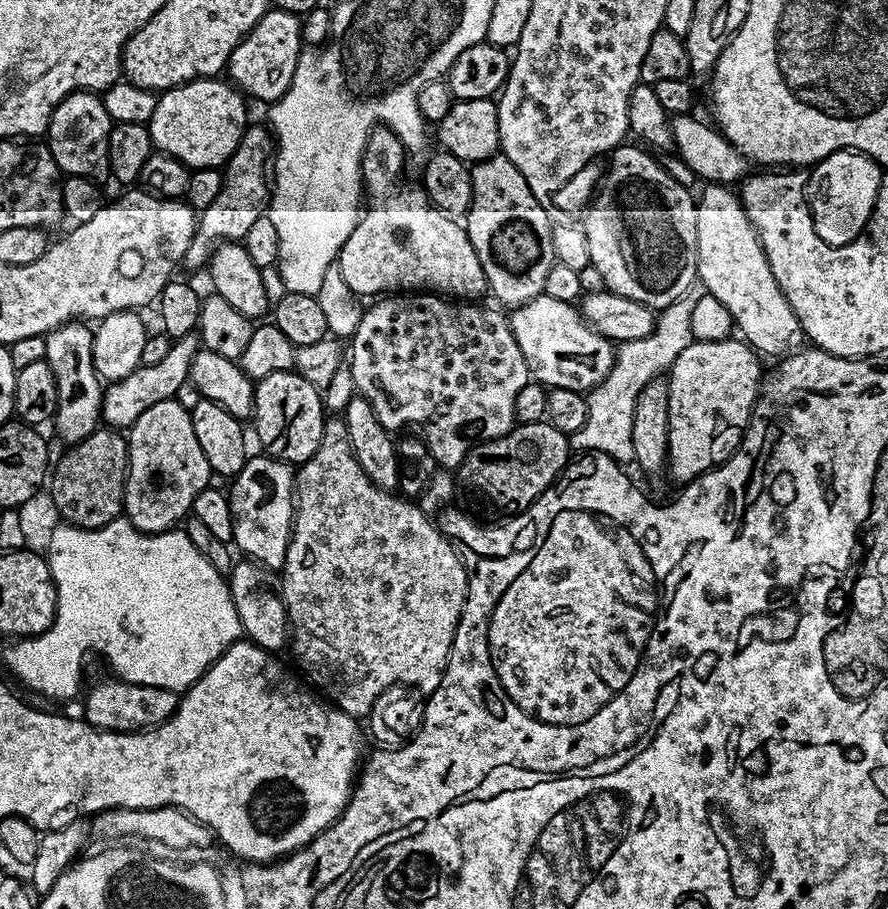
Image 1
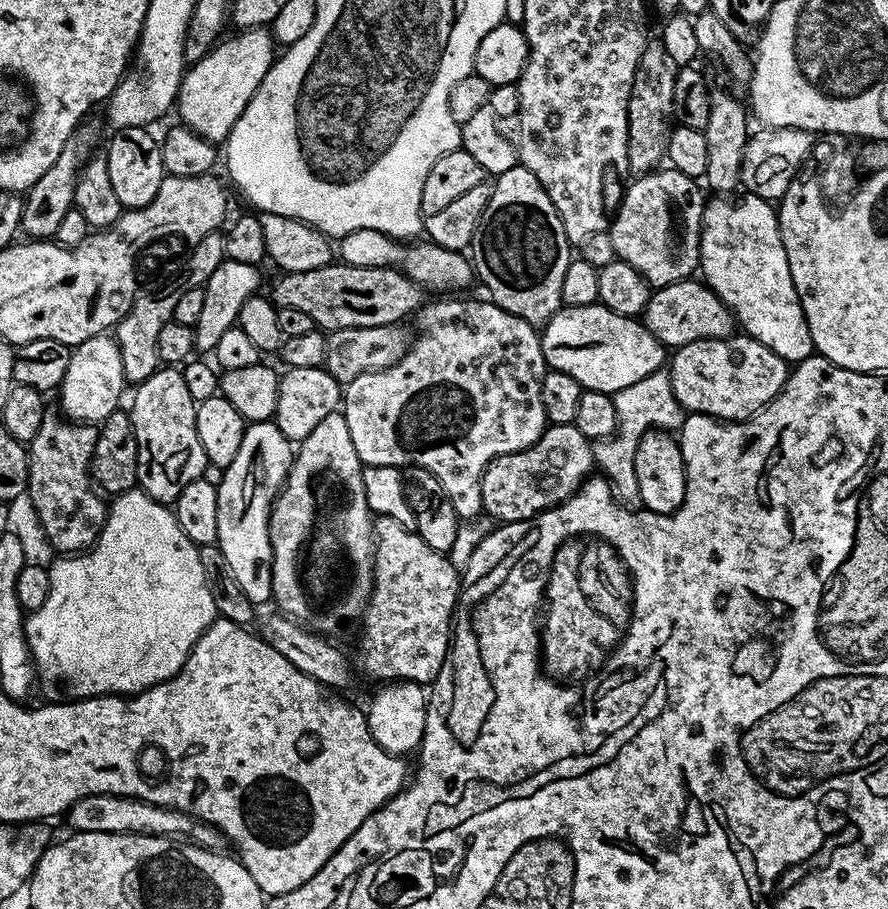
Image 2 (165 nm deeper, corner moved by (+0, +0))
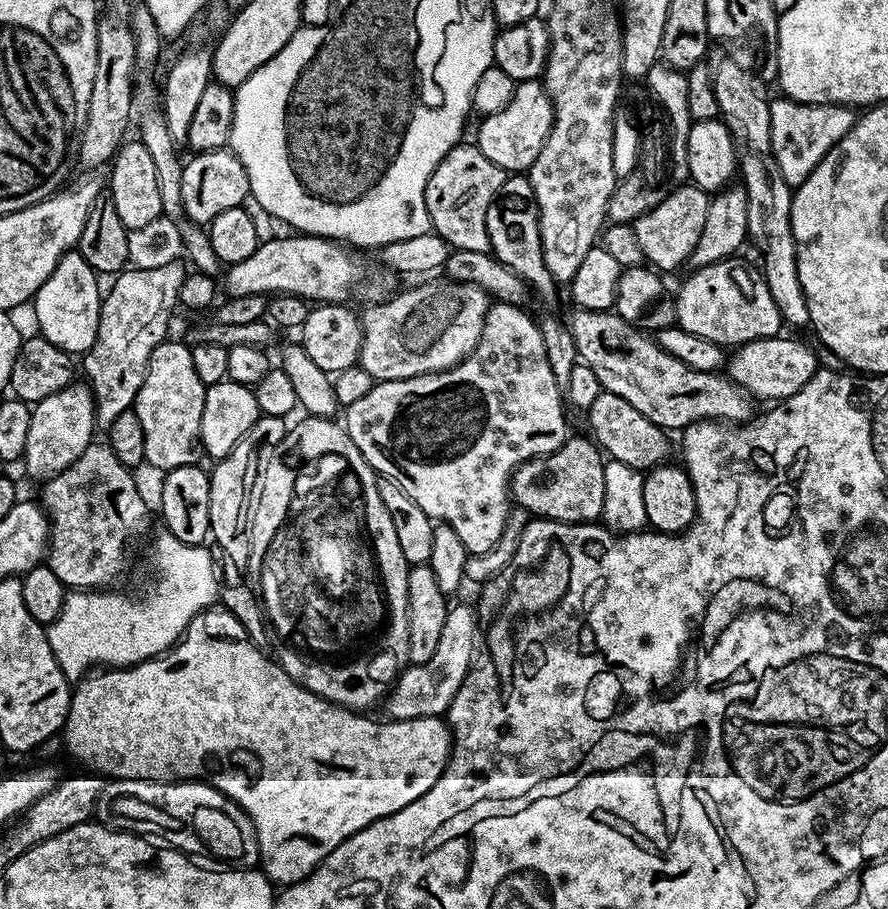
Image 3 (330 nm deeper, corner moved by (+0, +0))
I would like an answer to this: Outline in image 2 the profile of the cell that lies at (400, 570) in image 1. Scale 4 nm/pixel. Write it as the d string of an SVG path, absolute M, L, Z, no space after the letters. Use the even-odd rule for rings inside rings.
M376 516L376 569L372 571L372 597L362 617L364 637L360 640L360 660L372 676L385 676L388 682L412 681L431 685L450 656L450 637L456 610L456 598L462 587L462 576L451 565L445 553L422 542L415 530L394 522L394 518Z

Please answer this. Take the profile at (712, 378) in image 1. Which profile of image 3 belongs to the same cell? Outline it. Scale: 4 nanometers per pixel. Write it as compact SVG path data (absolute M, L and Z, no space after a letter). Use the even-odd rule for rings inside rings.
M781 334L739 345L733 351L736 353L733 356L731 353L726 360L728 379L745 388L757 401L779 402L798 394L818 370L817 349L800 340L787 340L786 336Z

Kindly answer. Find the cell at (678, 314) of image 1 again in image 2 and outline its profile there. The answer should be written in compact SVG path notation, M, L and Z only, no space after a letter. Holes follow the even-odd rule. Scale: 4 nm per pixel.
M664 370L650 374L650 378L642 378L642 382L634 382L634 386L618 390L612 401L616 411L616 431L607 440L593 443L592 459L595 467L611 484L616 499L621 504L636 506L640 504L640 495L638 478L634 474L634 450L638 450L642 434L653 431L654 426L679 426L683 424L686 413L674 398L670 378Z

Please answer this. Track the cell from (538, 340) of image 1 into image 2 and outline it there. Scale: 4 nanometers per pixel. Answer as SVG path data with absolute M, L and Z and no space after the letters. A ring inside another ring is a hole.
M601 302L586 306L564 306L548 319L540 332L540 345L545 365L553 372L570 374L581 389L590 392L607 392L615 394L626 386L634 386L634 382L642 382L642 378L650 378L650 374L661 371L666 364L666 349L650 330L639 319L623 316L608 309Z

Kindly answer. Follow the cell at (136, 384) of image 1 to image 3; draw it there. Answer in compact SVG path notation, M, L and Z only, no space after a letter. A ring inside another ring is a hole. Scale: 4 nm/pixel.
M288 235L292 236L285 240L265 239L250 258L231 265L222 276L223 291L225 288L228 296L283 294L301 296L309 302L348 302L367 282L367 266L355 256L355 251L349 250L343 243L323 236Z

